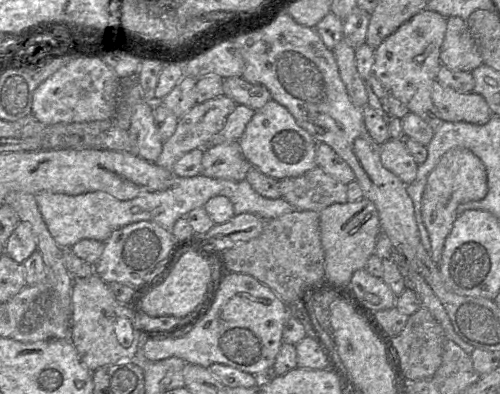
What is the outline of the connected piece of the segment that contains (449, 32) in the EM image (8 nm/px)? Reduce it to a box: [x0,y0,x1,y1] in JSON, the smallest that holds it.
[440,16,483,72]

